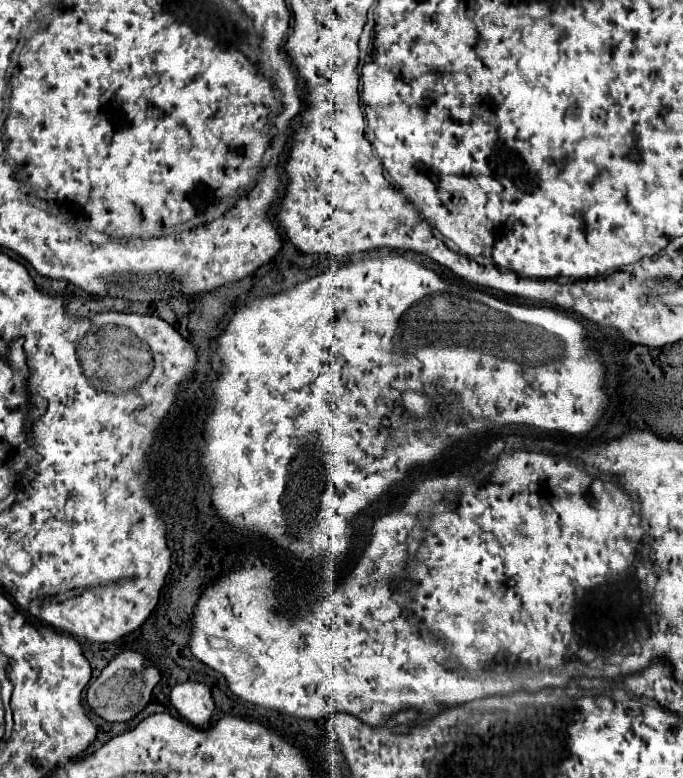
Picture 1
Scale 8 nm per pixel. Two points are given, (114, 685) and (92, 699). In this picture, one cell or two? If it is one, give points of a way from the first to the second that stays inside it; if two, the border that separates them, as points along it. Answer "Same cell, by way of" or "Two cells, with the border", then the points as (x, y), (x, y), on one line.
Same cell, by way of (94, 701)

